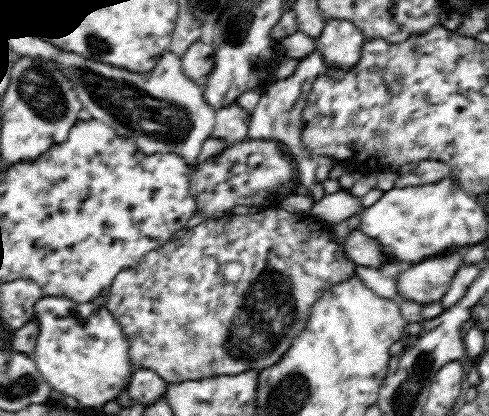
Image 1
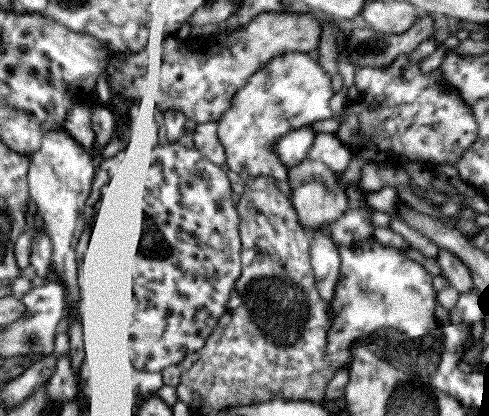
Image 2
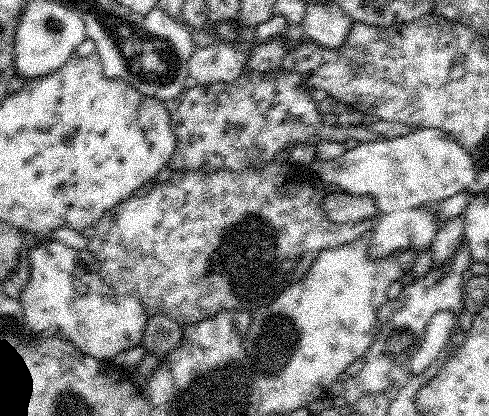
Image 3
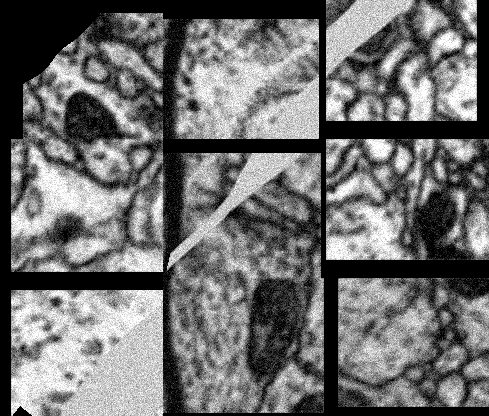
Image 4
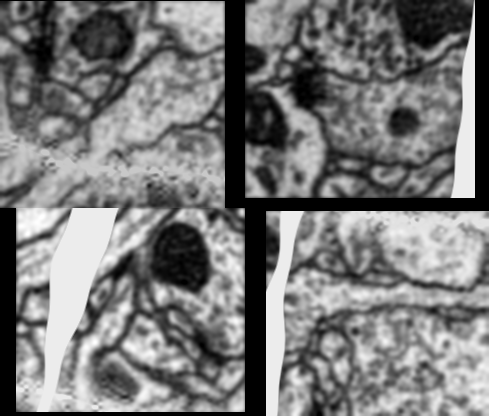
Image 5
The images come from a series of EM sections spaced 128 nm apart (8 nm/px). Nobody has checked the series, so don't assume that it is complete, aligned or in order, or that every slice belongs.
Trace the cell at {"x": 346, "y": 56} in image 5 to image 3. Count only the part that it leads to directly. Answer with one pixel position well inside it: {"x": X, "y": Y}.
{"x": 231, "y": 125}

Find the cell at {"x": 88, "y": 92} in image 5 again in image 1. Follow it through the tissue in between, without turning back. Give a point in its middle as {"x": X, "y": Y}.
{"x": 200, "y": 61}

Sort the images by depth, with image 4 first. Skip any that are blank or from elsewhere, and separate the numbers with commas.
4, 1, 3, 2, 5

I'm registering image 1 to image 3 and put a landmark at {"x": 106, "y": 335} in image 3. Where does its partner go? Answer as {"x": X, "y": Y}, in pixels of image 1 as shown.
{"x": 98, "y": 392}

